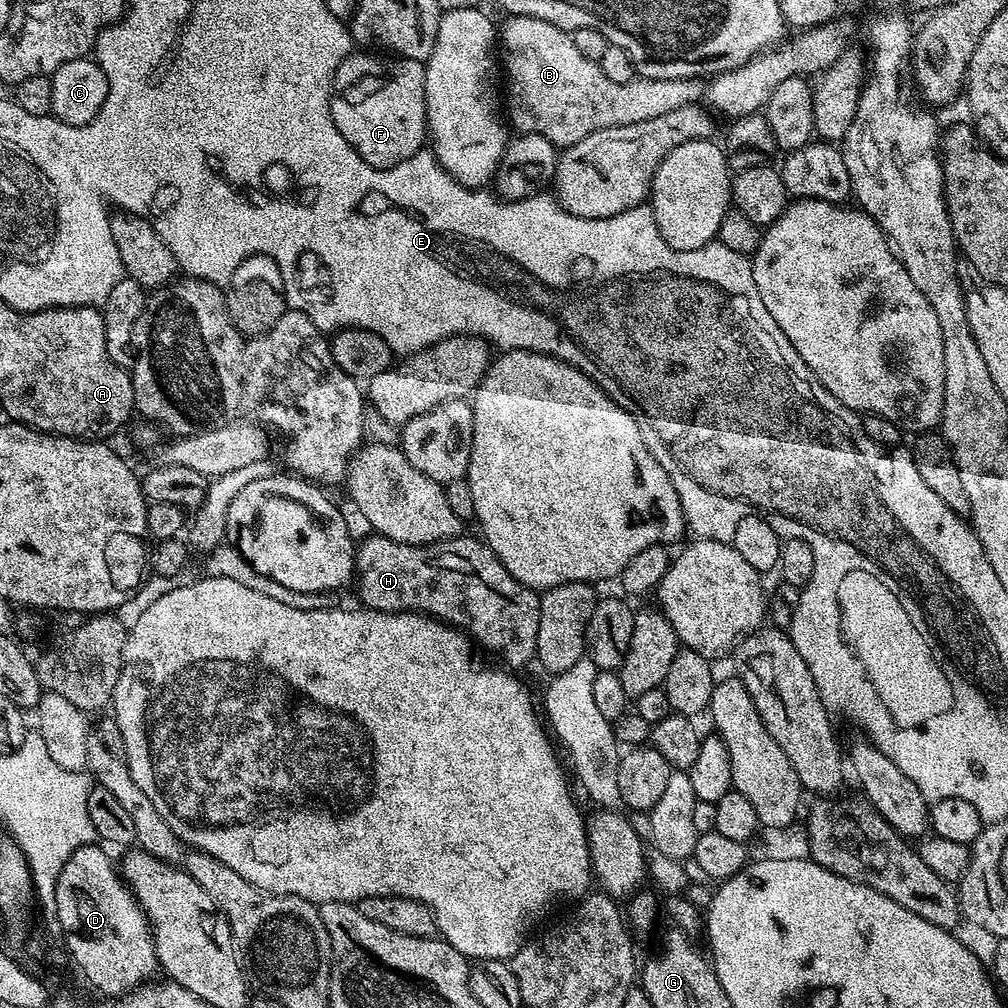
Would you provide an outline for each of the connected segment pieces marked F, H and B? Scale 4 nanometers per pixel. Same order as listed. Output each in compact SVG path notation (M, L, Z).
M359 54L347 56L342 62L342 66L338 66L336 77L332 83L330 110L334 118L334 126L338 126L338 134L342 134L342 138L346 138L346 142L350 142L350 146L354 146L354 150L358 150L360 157L375 168L393 168L398 166L398 162L406 162L406 158L410 158L415 152L421 151L425 147L428 136L428 115L426 114L426 98L424 97L424 64L419 60L388 59L392 60L383 60L380 56L359 56Z
M371 534L359 541L356 553L354 588L360 591L359 603L376 612L419 612L433 620L443 620L463 630L477 645L500 656L499 663L512 670L533 663L538 642L538 614L540 596L537 589L527 588L502 566L483 539L461 534L433 544L403 544L379 534Z
M509 15L507 19L498 28L498 48L502 53L502 76L508 79L506 116L510 124L512 119L517 133L542 134L551 144L566 149L574 142L582 142L586 134L610 126L646 122L646 118L658 118L658 114L670 114L678 106L700 104L704 100L703 79L637 78L625 84L613 82L602 74L597 61L583 57L575 49L565 29L533 16Z

